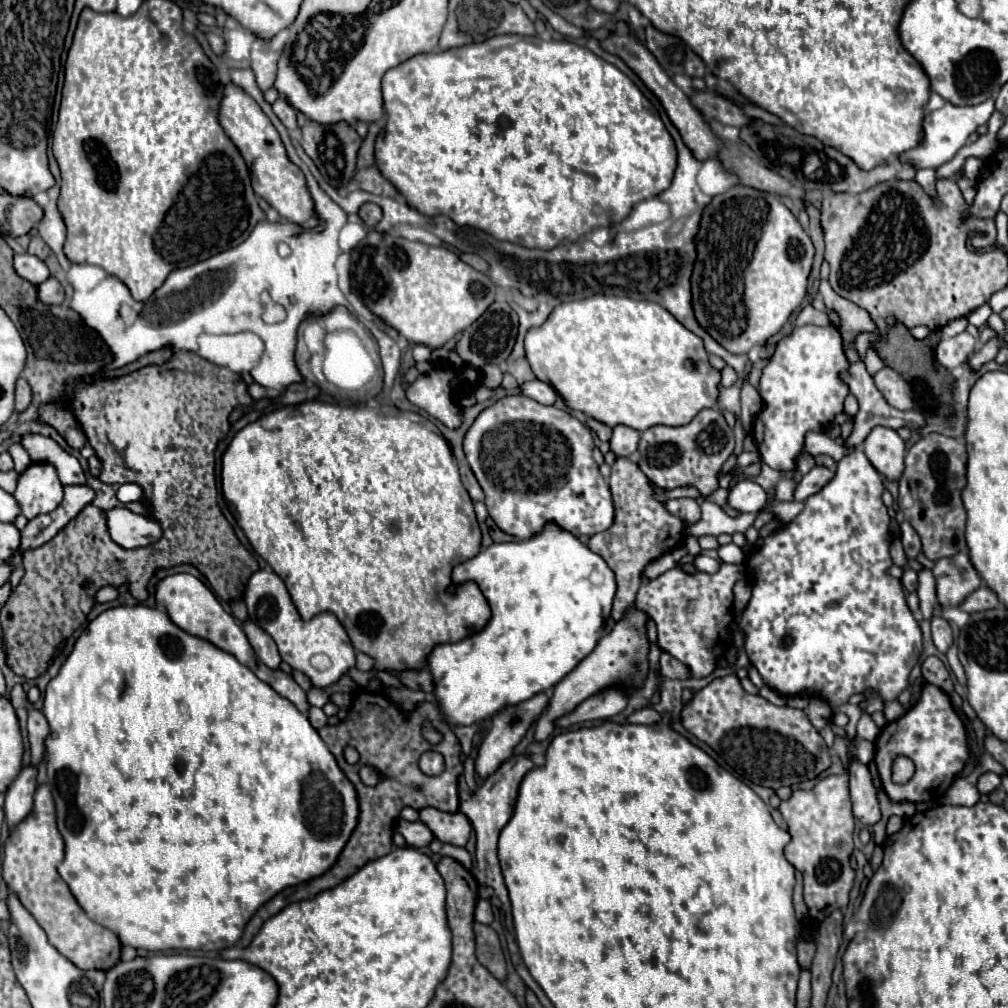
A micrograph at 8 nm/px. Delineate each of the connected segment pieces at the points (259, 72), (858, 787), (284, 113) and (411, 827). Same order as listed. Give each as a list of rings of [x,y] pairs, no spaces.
[[[256,38],[252,44],[252,70],[256,76],[256,84],[262,92],[272,88],[276,80],[276,62],[280,58],[280,52],[270,50],[270,42],[264,42]]]
[[[860,762],[850,764],[850,798],[854,804],[854,816],[862,824],[874,826],[880,820],[876,788],[872,784],[868,768]]]
[[[278,98],[278,100],[272,104],[272,110],[274,110],[274,114],[280,118],[280,122],[282,122],[288,130],[296,130],[296,128],[298,128],[294,108],[292,108],[292,106],[288,106],[282,98]]]
[[[400,820],[396,824],[396,832],[400,832],[406,842],[410,846],[416,846],[416,848],[422,848],[422,846],[428,846],[430,840],[432,840],[432,832],[428,830],[426,824],[422,824],[420,820],[418,822],[406,822],[406,820]]]

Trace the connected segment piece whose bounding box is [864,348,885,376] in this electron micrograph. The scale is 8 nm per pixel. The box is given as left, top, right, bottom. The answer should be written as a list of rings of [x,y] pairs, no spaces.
[[[869,348],[867,350],[864,361],[869,374],[872,376],[885,366],[883,361],[873,348]]]

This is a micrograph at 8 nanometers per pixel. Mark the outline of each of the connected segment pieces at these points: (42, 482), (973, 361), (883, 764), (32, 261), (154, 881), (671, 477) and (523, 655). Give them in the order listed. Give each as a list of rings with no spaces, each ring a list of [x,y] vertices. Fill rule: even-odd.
[[[44,462],[30,464],[18,478],[14,498],[28,520],[52,512],[62,502],[62,484],[56,468]]]
[[[1002,338],[992,340],[992,342],[980,346],[980,350],[976,350],[976,352],[968,358],[968,364],[970,364],[974,370],[978,370],[984,362],[990,362],[990,360],[996,358],[996,352],[998,352],[1000,346],[1004,346],[1004,340],[1002,340]]]
[[[930,684],[922,690],[922,698],[918,704],[914,704],[906,714],[902,714],[894,722],[888,722],[882,728],[874,746],[876,746],[874,762],[878,766],[882,786],[892,802],[916,804],[916,802],[930,802],[942,798],[968,760],[968,744],[966,744],[966,732],[962,720],[954,712],[950,698],[940,688]],[[896,754],[904,754],[912,758],[916,764],[916,772],[912,780],[906,784],[894,784],[890,780],[890,764]]]
[[[16,254],[14,256],[14,270],[18,276],[22,276],[24,280],[32,282],[32,284],[42,284],[44,280],[50,278],[48,266],[30,254]]]
[[[142,604],[116,606],[94,618],[76,640],[58,676],[48,682],[42,712],[50,724],[46,738],[48,786],[56,802],[58,830],[66,844],[66,858],[58,866],[58,874],[88,918],[112,930],[122,944],[132,948],[210,952],[234,946],[246,922],[262,904],[284,888],[318,878],[330,870],[356,828],[360,814],[356,788],[344,778],[336,758],[312,728],[308,716],[300,714],[292,702],[278,696],[266,682],[258,680],[256,674],[242,666],[232,654],[184,632],[158,608]]]
[[[716,408],[702,410],[690,424],[686,426],[652,426],[642,432],[638,444],[638,468],[646,474],[646,478],[664,488],[674,490],[682,486],[698,488],[700,496],[706,498],[714,490],[718,490],[718,474],[722,464],[734,452],[734,434],[728,428],[724,416]]]
[[[546,522],[540,534],[524,542],[488,546],[474,558],[458,564],[452,580],[474,580],[492,608],[492,620],[482,632],[454,644],[440,644],[428,656],[428,666],[436,682],[436,700],[446,720],[462,726],[484,720],[504,706],[518,704],[556,686],[596,648],[616,594],[616,576],[604,558],[588,550],[586,544],[556,522]]]

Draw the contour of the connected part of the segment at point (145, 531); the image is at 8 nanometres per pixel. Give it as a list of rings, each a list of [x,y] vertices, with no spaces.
[[[116,506],[106,510],[106,518],[112,540],[124,548],[148,546],[162,536],[158,522],[134,514],[126,506]]]

